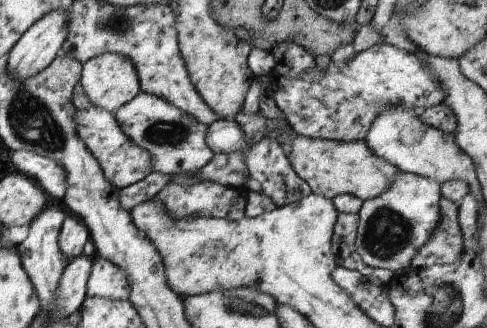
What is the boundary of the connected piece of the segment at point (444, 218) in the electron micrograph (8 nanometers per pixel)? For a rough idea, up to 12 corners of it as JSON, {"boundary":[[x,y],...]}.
{"boundary":[[442,198],[440,221],[411,262],[415,270],[454,263],[464,250],[458,203]]}

